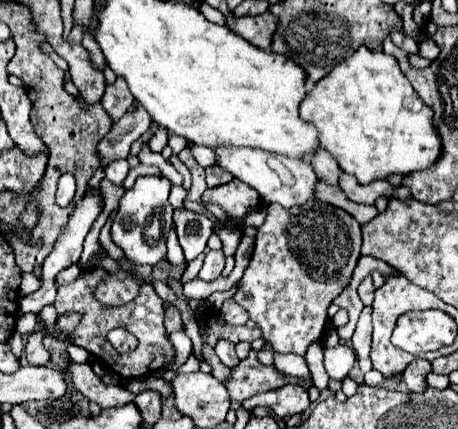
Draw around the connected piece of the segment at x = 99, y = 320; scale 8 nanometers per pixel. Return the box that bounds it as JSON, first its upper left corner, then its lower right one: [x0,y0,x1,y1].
[25,270,173,376]

